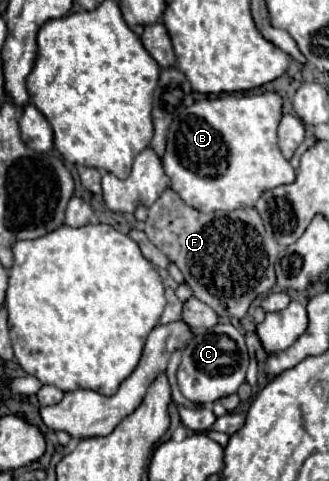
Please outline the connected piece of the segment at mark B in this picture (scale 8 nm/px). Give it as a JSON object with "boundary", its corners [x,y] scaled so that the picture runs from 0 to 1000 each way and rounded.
{"boundary":[[[839,191],[669,195],[596,208],[511,266],[492,341],[523,374],[523,395],[559,424],[608,441],[766,432],[790,399],[900,370],[863,333],[839,270],[857,245],[857,204]]]}

